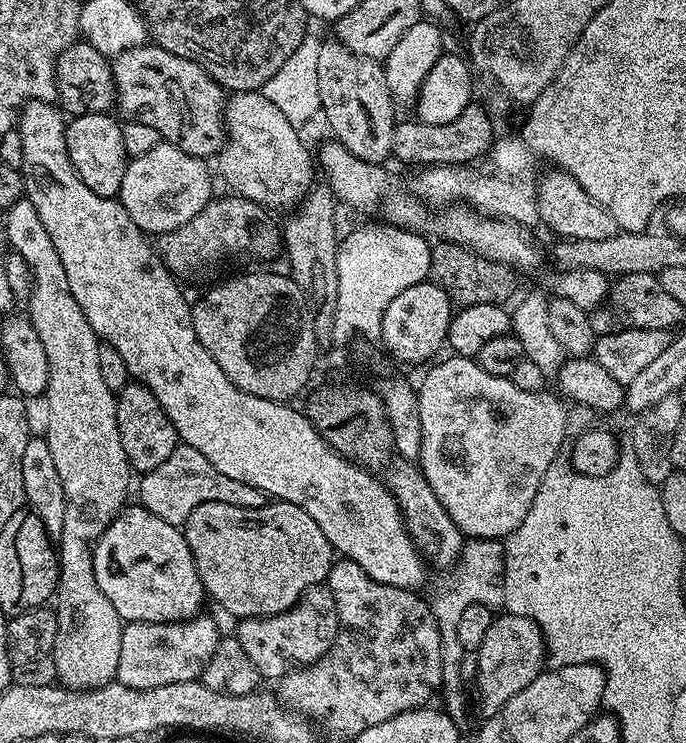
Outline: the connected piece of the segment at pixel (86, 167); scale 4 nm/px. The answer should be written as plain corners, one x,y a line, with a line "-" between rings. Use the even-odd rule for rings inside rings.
99,112
73,116
66,124
66,150
78,178
99,196
119,197
122,174
126,174
129,157
126,146
122,146
121,121
115,115
-
116,119
116,120
115,120

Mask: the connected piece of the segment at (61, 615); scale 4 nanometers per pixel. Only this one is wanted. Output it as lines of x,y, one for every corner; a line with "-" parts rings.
21,198
3,213
4,236
8,244
28,263
32,271
32,293
28,296
26,318
38,330
48,359
48,433
46,439
58,478
62,478
62,494
66,494
66,519
58,537
60,573
54,593
54,611
58,634
54,634
51,656
57,681
63,687
79,692
113,683
118,674
118,658
122,655
125,621
114,610
110,598
102,594
98,578
94,578
92,546
96,539
124,511
128,500
128,483
134,473
122,450
116,417
117,393
106,386
98,367
101,339
86,322
82,306
70,294
66,270
46,226
38,219
38,210
28,199

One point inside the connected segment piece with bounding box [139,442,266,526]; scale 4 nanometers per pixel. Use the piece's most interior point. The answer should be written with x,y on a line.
185,480

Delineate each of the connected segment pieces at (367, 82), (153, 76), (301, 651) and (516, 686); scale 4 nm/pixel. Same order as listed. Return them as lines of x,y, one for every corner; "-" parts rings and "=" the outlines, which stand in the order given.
335,38
325,39
318,53
318,89
321,95
320,112
323,118
328,119
328,128
332,131
329,133
342,146
346,146
354,158
367,164
383,165
384,159
392,156
392,139
398,123
398,116
392,113
394,99
387,86
383,67
375,60
354,54
=
155,43
132,48
111,61
116,83
116,104
125,121
142,122
158,130
161,141
191,156
215,157
224,147
225,89
201,64
170,54
=
326,586
307,588
304,597
290,610
273,616
245,616
234,632
236,639
246,650
250,662
260,671
265,681
279,681
281,676
297,666
307,666
322,658
336,640
340,628
338,610
334,606
334,594
=
503,615
493,619
490,630
486,630
486,638
482,638
482,646
474,653
476,704
484,718
498,714
498,710
518,694
518,690
526,690
526,686
540,676
546,664
544,638
539,626
524,616

